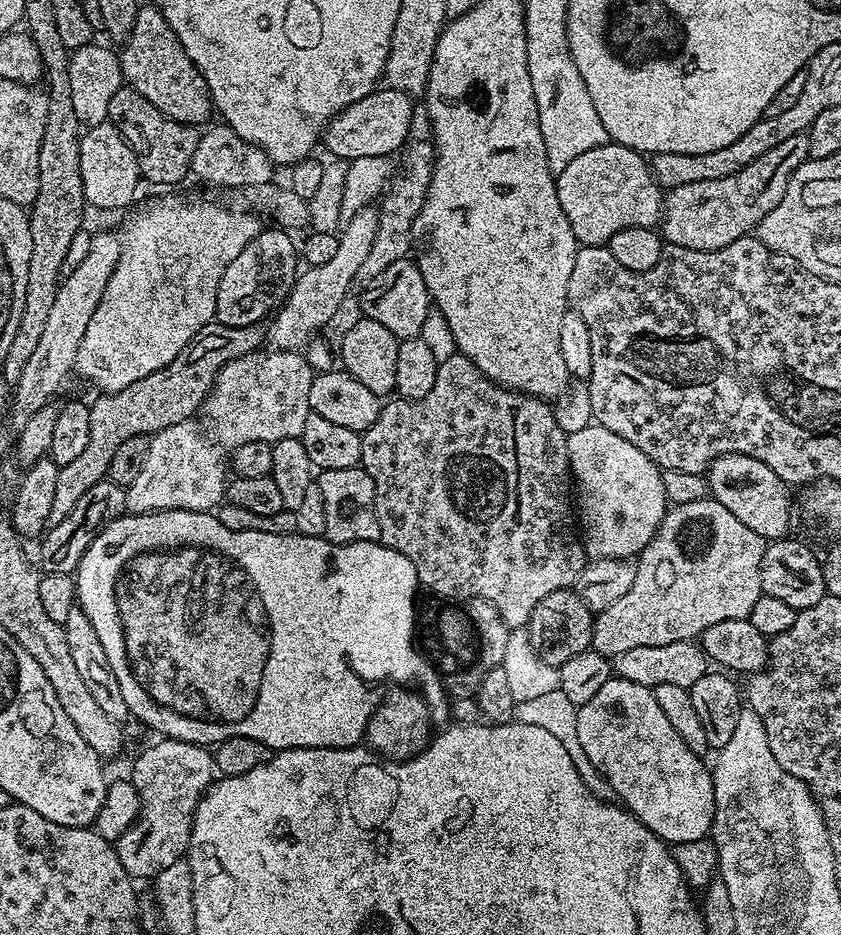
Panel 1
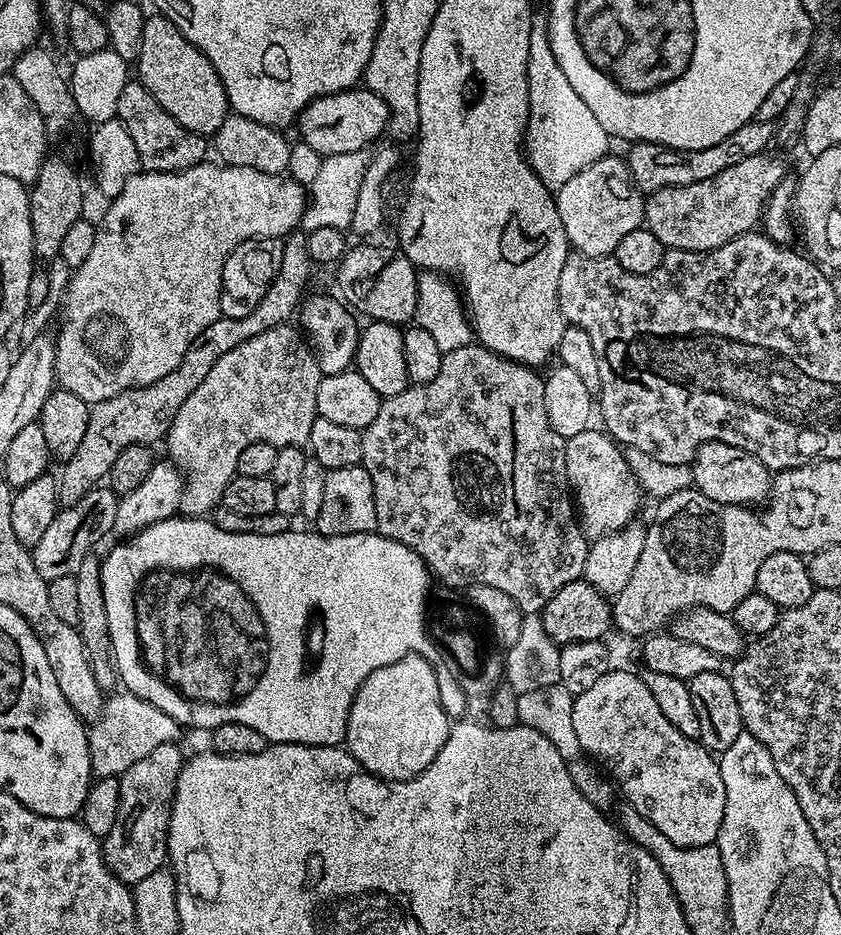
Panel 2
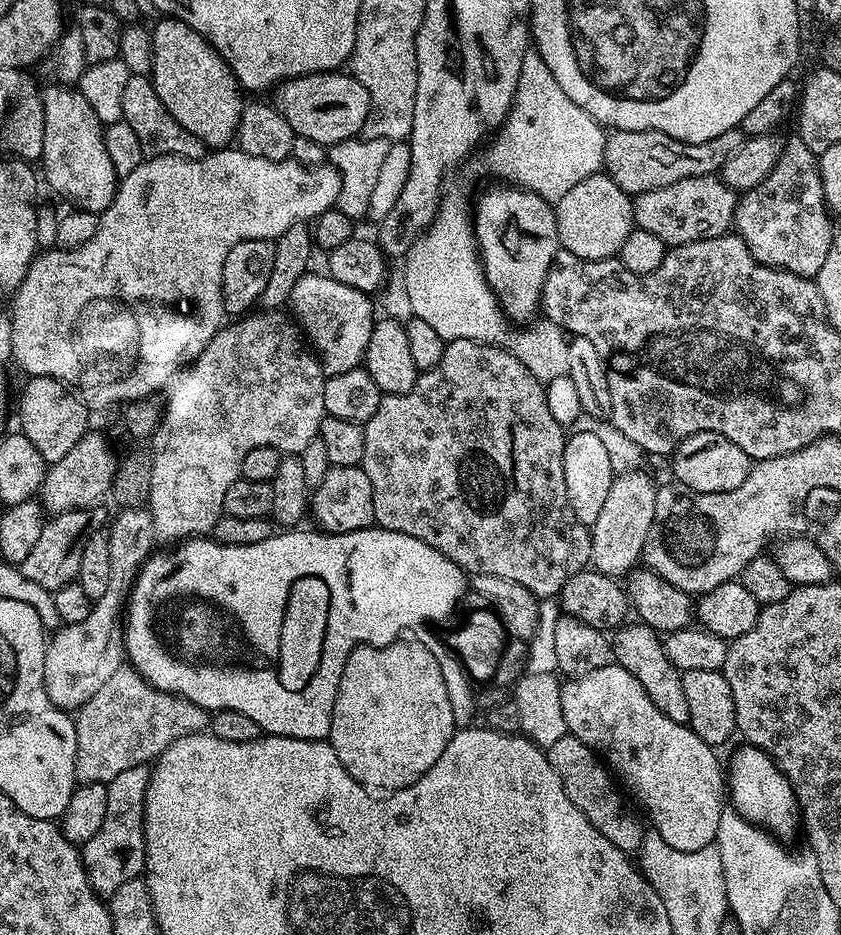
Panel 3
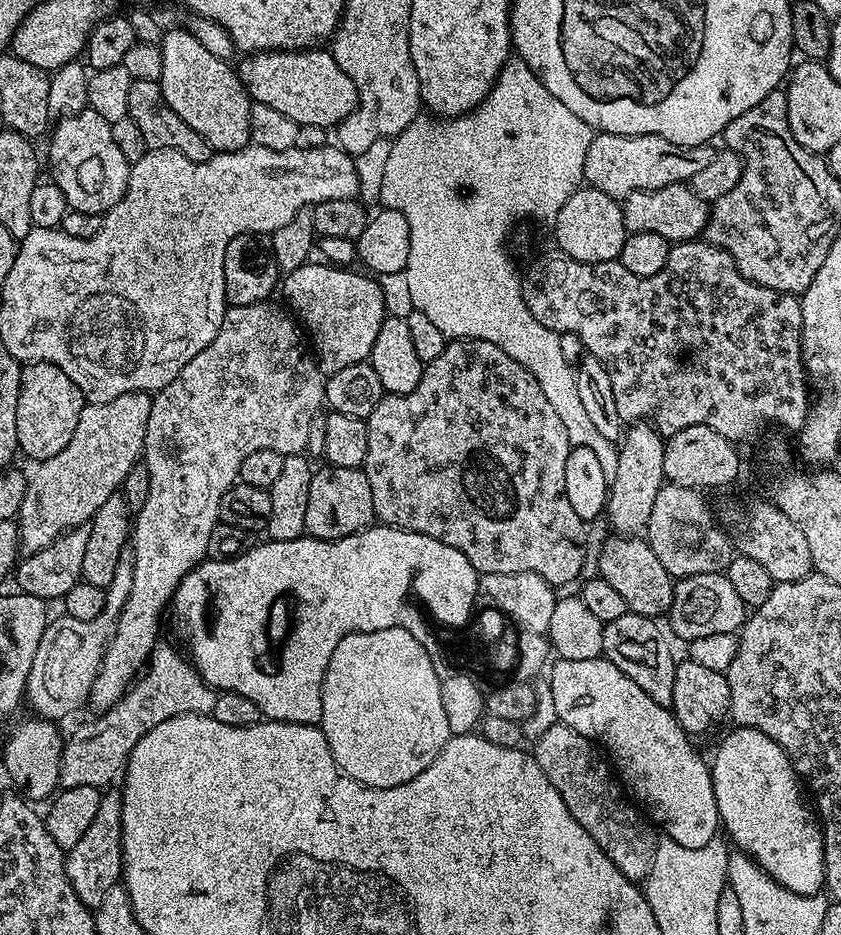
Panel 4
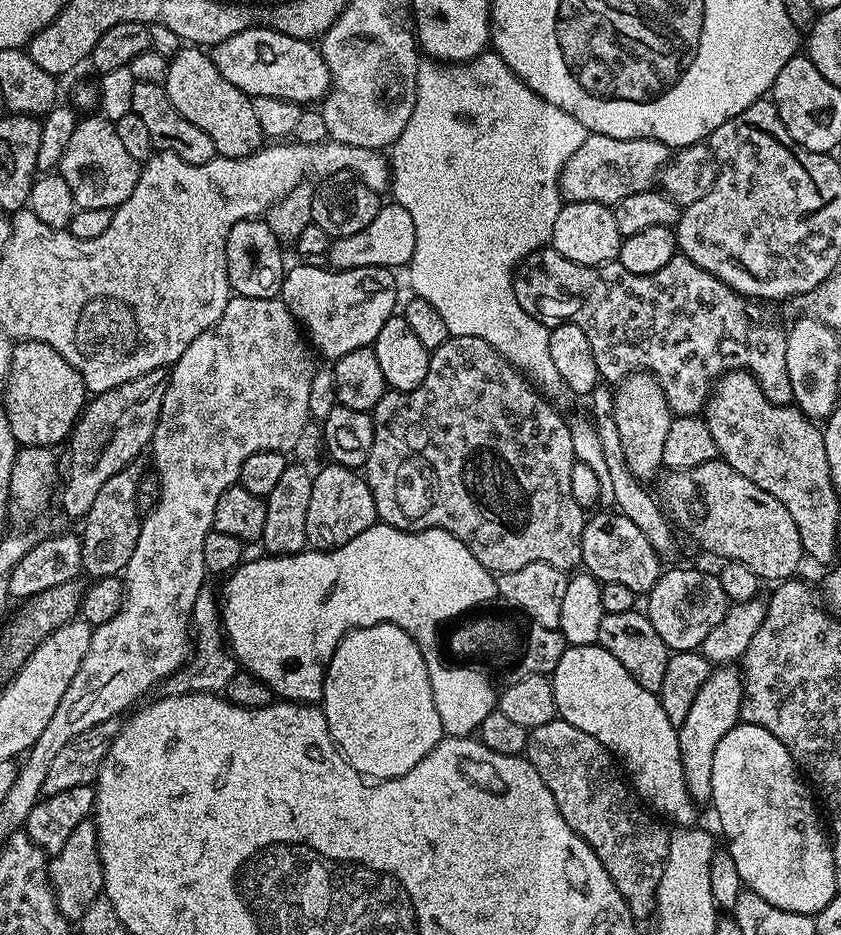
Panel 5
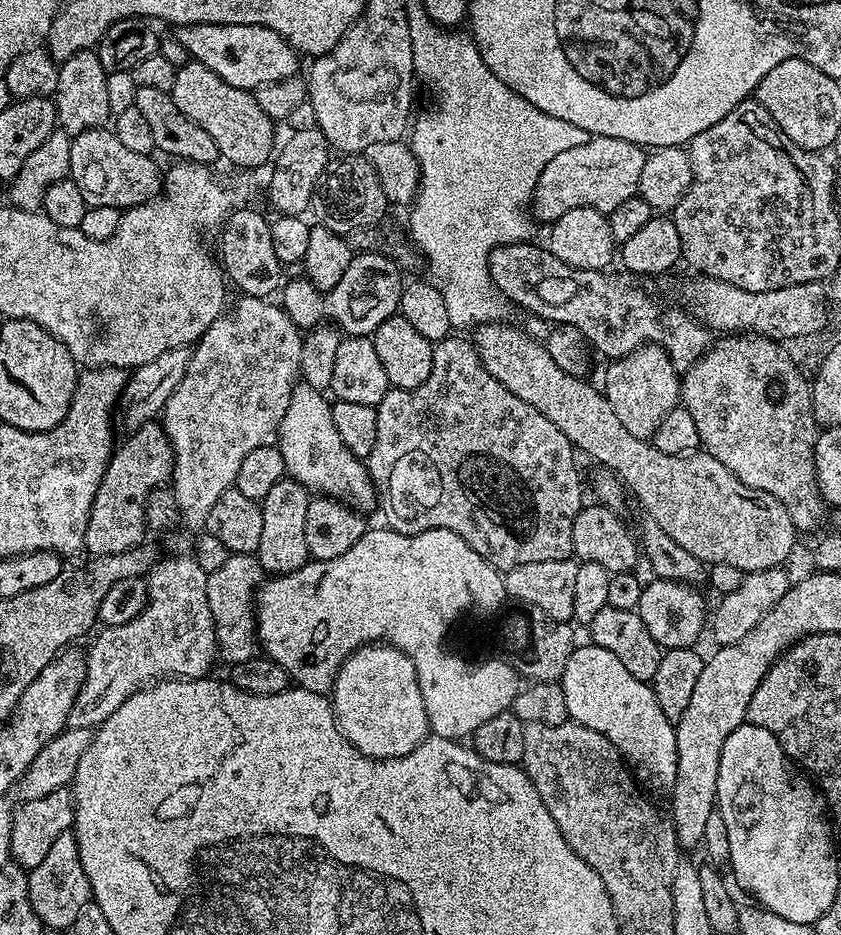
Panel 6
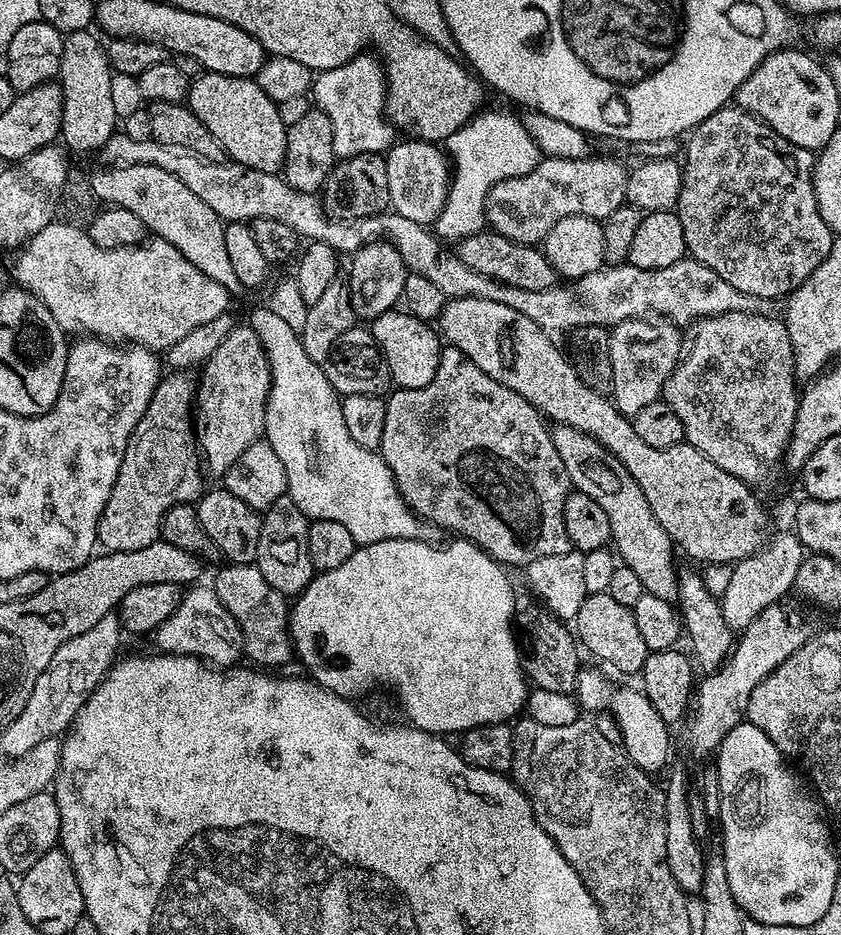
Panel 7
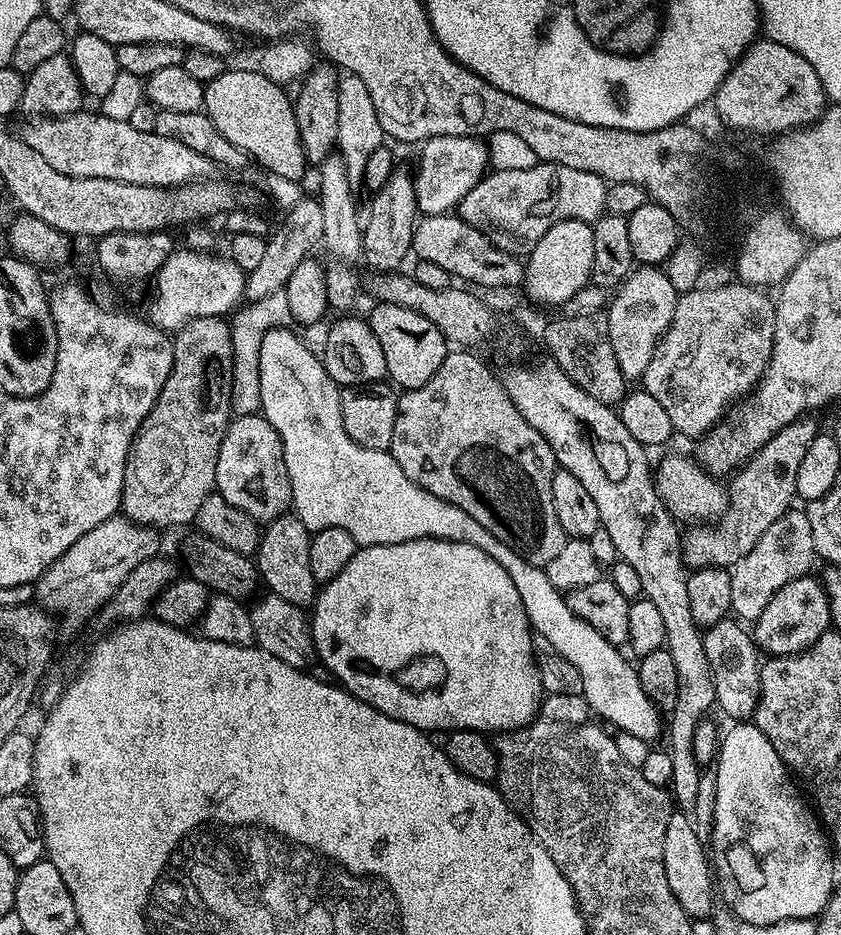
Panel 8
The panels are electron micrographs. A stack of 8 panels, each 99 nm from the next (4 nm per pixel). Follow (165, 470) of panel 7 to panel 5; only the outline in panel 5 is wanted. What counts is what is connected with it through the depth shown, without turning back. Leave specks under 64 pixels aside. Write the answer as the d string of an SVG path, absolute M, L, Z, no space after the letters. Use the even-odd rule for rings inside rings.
M133 462L114 474L102 485L94 497L87 513L82 517L84 532L79 533L82 546L82 569L89 572L89 577L115 576L123 573L130 562L130 554L134 554L134 546L138 546L138 534L142 514L136 505L138 482L142 475L139 463Z

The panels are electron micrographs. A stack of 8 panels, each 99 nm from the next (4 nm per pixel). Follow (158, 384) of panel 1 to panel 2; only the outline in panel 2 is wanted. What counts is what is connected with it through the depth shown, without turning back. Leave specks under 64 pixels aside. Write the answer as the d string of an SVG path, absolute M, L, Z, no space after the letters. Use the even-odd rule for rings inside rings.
M296 230L284 240L282 250L282 266L278 266L278 274L266 290L262 302L246 318L215 320L206 326L203 334L186 350L182 362L166 378L158 378L158 382L150 382L150 386L131 388L115 395L114 398L104 399L89 407L85 437L81 445L70 459L63 463L62 474L59 473L57 483L57 501L61 507L68 507L78 502L90 489L101 483L108 475L110 466L114 464L119 454L131 444L155 445L155 440L167 437L170 426L182 410L182 402L202 386L202 378L210 374L214 362L226 354L226 350L234 350L242 342L262 334L279 324L289 323L297 315L298 309L305 299L304 287L312 276L314 265L306 250L307 235Z

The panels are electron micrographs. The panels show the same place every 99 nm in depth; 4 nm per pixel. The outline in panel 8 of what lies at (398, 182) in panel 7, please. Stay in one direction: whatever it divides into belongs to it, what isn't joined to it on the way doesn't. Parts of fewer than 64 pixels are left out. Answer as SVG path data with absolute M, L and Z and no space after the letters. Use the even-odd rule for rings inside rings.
M431 136L420 148L420 165L414 168L414 194L417 209L436 204L437 209L452 210L486 175L489 167L488 149L474 136Z

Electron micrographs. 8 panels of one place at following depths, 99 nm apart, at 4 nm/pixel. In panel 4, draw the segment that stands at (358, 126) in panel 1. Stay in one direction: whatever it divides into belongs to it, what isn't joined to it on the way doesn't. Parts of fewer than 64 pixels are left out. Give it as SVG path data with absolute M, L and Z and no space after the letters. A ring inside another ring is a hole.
M331 51L253 52L243 59L238 64L238 71L249 97L257 104L279 110L286 118L294 118L294 122L302 127L335 129L356 108L354 82L350 74L338 66Z

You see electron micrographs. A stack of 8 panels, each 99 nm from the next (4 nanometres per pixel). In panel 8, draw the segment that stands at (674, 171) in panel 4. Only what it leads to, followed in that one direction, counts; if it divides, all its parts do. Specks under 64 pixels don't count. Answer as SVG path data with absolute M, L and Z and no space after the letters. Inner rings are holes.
M537 162L533 168L526 170L492 170L489 171L462 198L458 205L458 215L474 230L486 234L498 250L506 250L510 254L523 257L531 252L532 247L554 226L563 220L587 220L595 222L605 215L604 203L608 193L608 184L598 174L590 174L586 170L570 170L570 166L558 166L557 164L545 164Z

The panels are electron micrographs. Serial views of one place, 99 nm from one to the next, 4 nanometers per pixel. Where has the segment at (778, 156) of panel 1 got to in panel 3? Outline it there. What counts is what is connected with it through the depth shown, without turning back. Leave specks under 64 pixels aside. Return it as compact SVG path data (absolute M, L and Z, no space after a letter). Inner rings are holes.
M719 175L682 178L670 186L638 193L632 202L632 219L635 227L662 238L666 246L675 246L725 235L736 219L737 201L737 192Z

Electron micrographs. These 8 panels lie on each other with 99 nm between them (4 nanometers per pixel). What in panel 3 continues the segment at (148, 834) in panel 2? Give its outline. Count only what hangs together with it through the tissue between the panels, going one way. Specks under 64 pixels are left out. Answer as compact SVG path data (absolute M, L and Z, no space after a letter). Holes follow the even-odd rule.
M145 765L130 766L108 784L106 794L106 822L94 838L82 845L84 869L92 889L107 898L122 882L137 879L144 872L146 842L144 841L144 799L148 789L149 769Z

